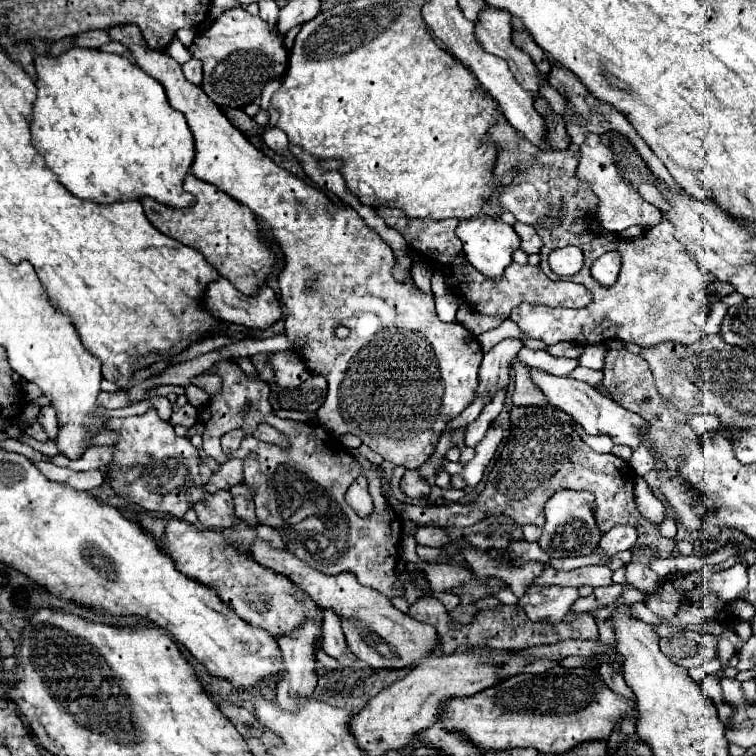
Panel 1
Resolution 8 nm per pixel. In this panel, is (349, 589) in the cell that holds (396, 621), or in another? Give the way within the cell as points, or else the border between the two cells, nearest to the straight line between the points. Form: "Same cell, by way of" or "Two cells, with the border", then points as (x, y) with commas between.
Same cell, by way of (394, 617)

